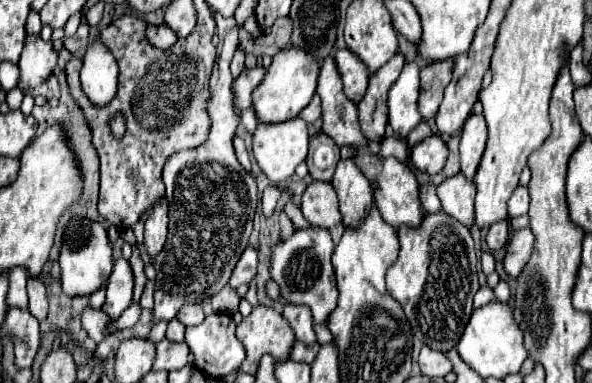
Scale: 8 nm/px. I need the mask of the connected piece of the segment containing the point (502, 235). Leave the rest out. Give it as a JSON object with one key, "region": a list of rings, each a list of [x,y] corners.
{"region":[[[500,220],[500,222],[494,222],[486,234],[486,244],[490,248],[490,252],[494,250],[500,250],[504,248],[508,242],[508,222],[506,220]]]}

